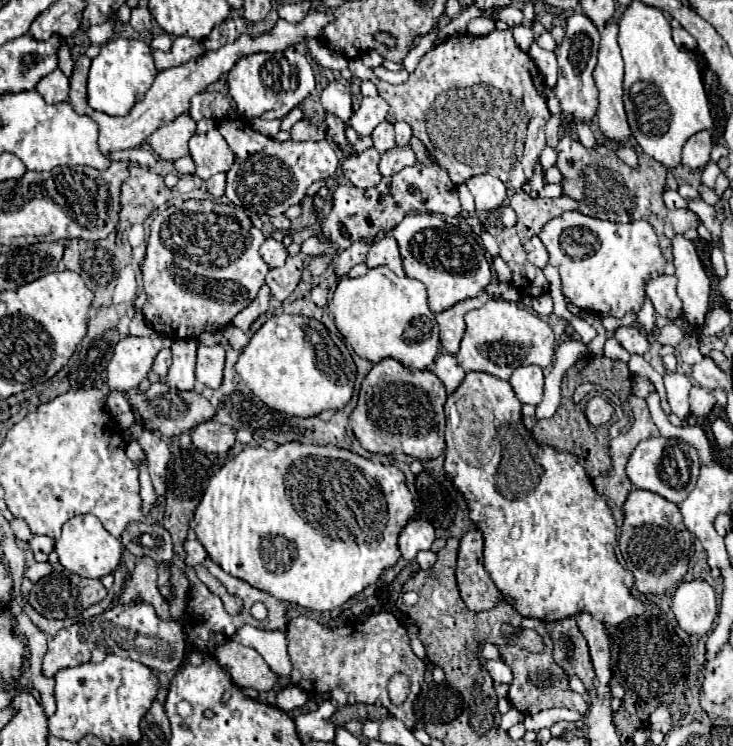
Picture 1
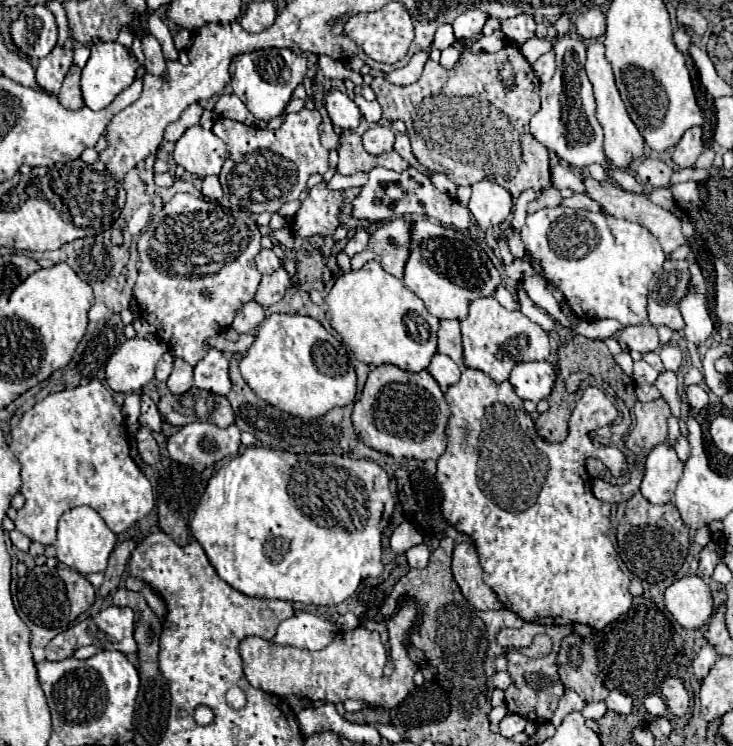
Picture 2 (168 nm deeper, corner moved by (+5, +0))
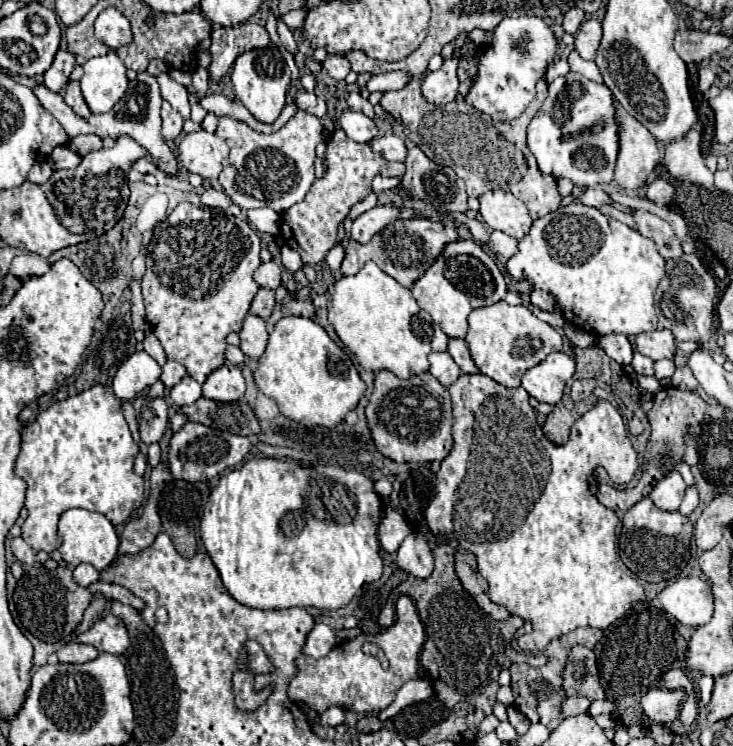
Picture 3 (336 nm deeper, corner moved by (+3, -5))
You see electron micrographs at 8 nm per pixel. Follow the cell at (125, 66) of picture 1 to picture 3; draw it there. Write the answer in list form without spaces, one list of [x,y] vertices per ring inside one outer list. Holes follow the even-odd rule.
[[[110,50],[108,54],[90,58],[84,64],[84,76],[80,78],[80,84],[92,114],[106,114],[128,88],[126,66],[122,58]]]

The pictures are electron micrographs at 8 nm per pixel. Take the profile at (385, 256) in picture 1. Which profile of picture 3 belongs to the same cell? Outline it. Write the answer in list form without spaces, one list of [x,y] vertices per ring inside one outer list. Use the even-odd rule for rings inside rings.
[[[396,220],[388,224],[384,230],[380,230],[368,244],[358,244],[354,240],[346,242],[346,258],[342,262],[340,272],[342,274],[356,274],[368,260],[376,262],[388,276],[392,276],[398,284],[412,288],[412,284],[422,276],[422,272],[440,256],[444,244],[456,240],[458,234],[452,226],[446,226],[442,222],[434,220]]]

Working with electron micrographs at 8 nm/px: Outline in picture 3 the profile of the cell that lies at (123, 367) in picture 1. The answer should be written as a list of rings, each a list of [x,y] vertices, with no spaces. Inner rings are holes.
[[[144,350],[134,352],[116,372],[112,390],[120,400],[134,400],[160,378],[158,362]]]

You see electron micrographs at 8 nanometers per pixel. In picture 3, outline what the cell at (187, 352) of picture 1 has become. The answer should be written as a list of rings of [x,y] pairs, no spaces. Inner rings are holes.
[[[190,376],[182,378],[182,380],[170,390],[170,400],[172,400],[176,406],[194,404],[200,396],[202,396],[202,386],[200,386],[198,382],[194,382],[194,378],[190,378]]]

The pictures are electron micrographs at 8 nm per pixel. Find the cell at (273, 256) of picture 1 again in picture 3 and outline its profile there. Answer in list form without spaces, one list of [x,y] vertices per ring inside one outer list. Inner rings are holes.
[[[270,260],[270,262],[264,262],[258,266],[258,270],[254,272],[254,280],[264,288],[274,290],[280,284],[280,272],[282,272],[280,266],[274,260]]]

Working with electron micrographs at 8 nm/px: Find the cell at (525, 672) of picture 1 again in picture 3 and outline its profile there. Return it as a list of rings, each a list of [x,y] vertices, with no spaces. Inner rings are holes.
[[[576,628],[574,632],[568,632],[560,638],[554,638],[550,644],[548,644],[548,664],[546,666],[540,666],[540,668],[532,668],[528,664],[512,664],[510,666],[510,674],[512,674],[512,692],[516,696],[514,700],[514,706],[526,714],[528,718],[536,718],[540,720],[540,724],[544,724],[546,728],[554,730],[560,722],[562,722],[562,712],[560,712],[560,706],[562,706],[562,700],[566,698],[564,690],[562,690],[562,670],[564,670],[564,664],[566,664],[566,658],[568,658],[568,652],[574,644],[582,644],[582,646],[588,646],[588,648],[594,648],[596,642],[602,638],[602,632],[600,630],[594,630],[594,628]]]

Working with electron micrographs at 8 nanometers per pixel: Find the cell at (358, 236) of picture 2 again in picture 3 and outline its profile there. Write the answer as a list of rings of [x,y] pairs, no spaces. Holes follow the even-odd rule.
[[[376,206],[352,222],[352,240],[358,244],[366,244],[376,232],[384,228],[382,224],[388,226],[396,218],[418,218],[418,212],[394,206]]]

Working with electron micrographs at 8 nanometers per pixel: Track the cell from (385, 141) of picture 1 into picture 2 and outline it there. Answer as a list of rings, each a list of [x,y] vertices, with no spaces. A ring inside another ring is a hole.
[[[384,123],[374,125],[362,135],[362,141],[364,141],[364,149],[368,153],[374,153],[374,155],[388,153],[394,149],[394,131],[392,131],[392,127],[388,127]]]

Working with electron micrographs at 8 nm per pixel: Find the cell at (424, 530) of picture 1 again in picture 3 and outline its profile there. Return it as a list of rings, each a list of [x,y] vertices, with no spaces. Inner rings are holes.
[[[386,508],[384,510],[384,518],[380,522],[380,528],[378,528],[378,538],[380,538],[380,546],[394,554],[398,550],[398,546],[402,544],[402,540],[410,534],[410,528],[404,520],[402,514],[398,514],[396,510],[392,508]]]

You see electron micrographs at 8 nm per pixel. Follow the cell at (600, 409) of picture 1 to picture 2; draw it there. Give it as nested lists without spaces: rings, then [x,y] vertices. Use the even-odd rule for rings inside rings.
[[[464,369],[462,371],[462,377],[456,385],[452,385],[446,393],[446,403],[452,411],[450,415],[450,421],[448,421],[448,427],[446,427],[446,435],[448,435],[448,447],[444,451],[444,455],[438,459],[438,471],[436,471],[436,481],[440,485],[440,493],[442,493],[442,503],[440,503],[440,511],[444,515],[444,519],[454,525],[456,531],[460,533],[466,533],[474,545],[476,545],[476,551],[478,551],[478,557],[480,557],[480,565],[484,569],[484,581],[492,587],[492,591],[498,595],[498,599],[502,603],[506,603],[504,607],[514,611],[516,615],[520,615],[524,621],[532,621],[532,623],[540,623],[540,625],[574,625],[574,623],[584,623],[584,625],[590,625],[592,629],[600,631],[604,629],[608,623],[616,621],[620,615],[624,615],[630,605],[632,605],[632,595],[628,591],[628,585],[630,585],[630,577],[618,567],[618,553],[610,541],[610,503],[604,503],[604,501],[598,501],[594,495],[592,495],[592,479],[588,477],[586,473],[586,459],[588,457],[596,457],[600,459],[614,477],[622,477],[624,471],[628,469],[628,459],[626,455],[618,449],[618,447],[610,447],[610,445],[594,445],[590,433],[596,431],[598,427],[604,427],[604,425],[612,425],[614,419],[618,417],[618,411],[614,407],[614,403],[598,389],[598,387],[588,387],[584,393],[582,393],[582,399],[576,403],[578,405],[578,415],[572,415],[572,429],[568,433],[568,437],[562,441],[562,443],[550,443],[546,439],[542,439],[538,433],[536,433],[536,427],[534,427],[534,421],[532,417],[524,411],[522,407],[522,399],[516,395],[514,387],[504,381],[504,383],[496,383],[492,381],[484,371],[478,371],[478,369]]]

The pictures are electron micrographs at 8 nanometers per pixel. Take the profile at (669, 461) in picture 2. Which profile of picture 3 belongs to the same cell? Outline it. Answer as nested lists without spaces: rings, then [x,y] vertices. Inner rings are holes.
[[[672,470],[670,474],[666,474],[650,492],[650,500],[660,508],[660,510],[668,510],[674,512],[678,510],[682,498],[684,498],[684,490],[686,490],[686,482],[682,480],[680,472]]]

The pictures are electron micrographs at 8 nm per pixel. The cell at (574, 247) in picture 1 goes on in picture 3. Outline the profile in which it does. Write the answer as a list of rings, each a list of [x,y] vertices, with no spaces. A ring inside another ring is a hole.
[[[570,204],[534,220],[530,232],[518,244],[518,254],[508,260],[506,268],[514,280],[528,278],[536,290],[556,296],[564,318],[584,332],[620,332],[624,336],[636,336],[656,328],[654,290],[664,276],[664,258],[658,254],[658,246],[650,238],[644,238],[634,228],[600,214],[596,208]]]

